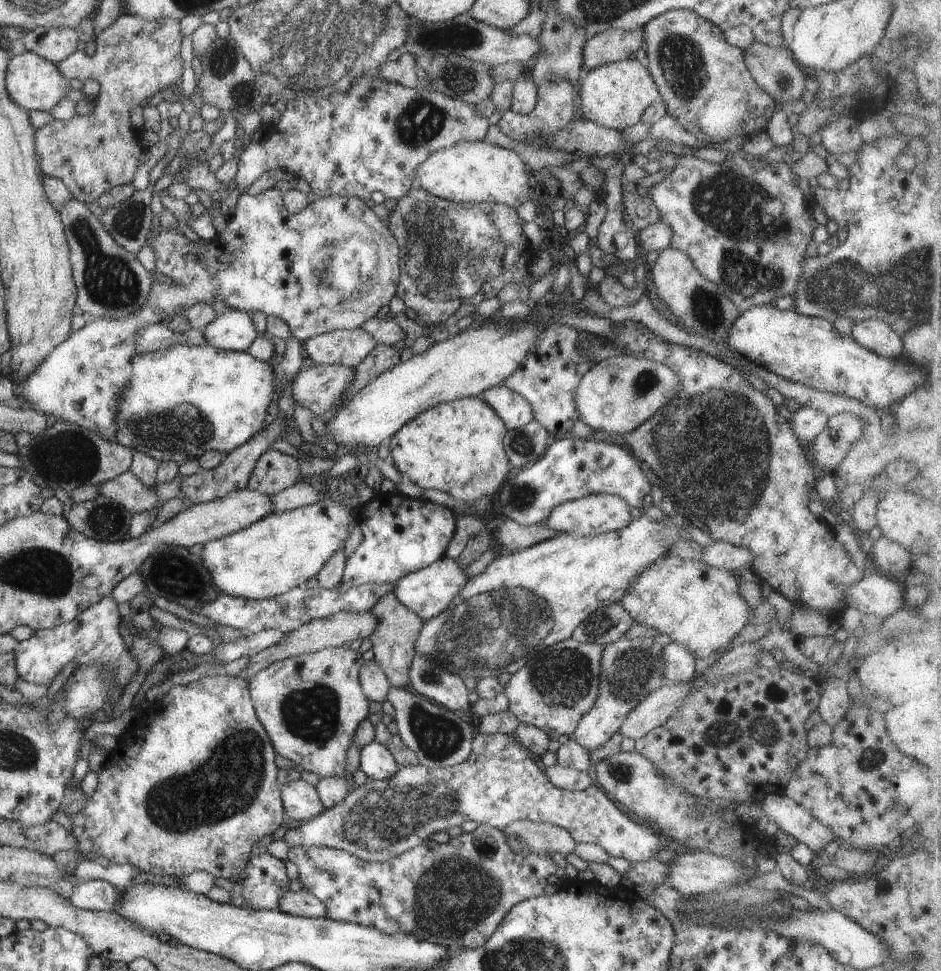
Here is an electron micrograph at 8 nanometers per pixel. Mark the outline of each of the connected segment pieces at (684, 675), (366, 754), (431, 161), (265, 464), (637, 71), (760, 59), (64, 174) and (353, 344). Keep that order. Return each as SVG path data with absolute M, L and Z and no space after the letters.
M672 641L662 651L664 668L662 675L668 684L689 681L695 674L696 655L687 647Z
M370 741L361 747L360 764L358 767L369 779L387 779L399 768L391 754L381 744Z
M460 141L433 152L414 171L410 189L422 189L437 199L455 203L500 203L519 207L529 200L527 167L511 150L484 141Z
M269 448L254 465L246 489L275 495L300 480L298 460Z
M631 58L612 61L582 73L578 89L582 118L607 129L623 131L640 122L645 108L659 96L647 68Z
M753 40L752 44L749 44L749 47L746 47L742 52L742 57L745 67L755 83L775 101L776 109L781 107L788 110L791 102L800 100L804 90L806 73L791 60L789 49L785 50L782 46L769 47Z
M123 12L93 38L96 47L93 56L86 58L83 52L75 50L57 64L58 70L69 80L84 82L92 78L100 85L99 94L93 100L94 110L89 115L75 115L65 122L54 119L35 132L35 152L42 174L58 179L78 202L88 204L97 201L111 188L132 183L138 157L145 147L140 143L140 133L129 129L128 116L135 106L145 106L146 98L169 89L173 84L178 88L183 72L179 23L174 19L143 21Z
M360 327L335 329L321 335L314 335L302 342L307 356L314 365L337 364L343 367L358 367L376 343Z

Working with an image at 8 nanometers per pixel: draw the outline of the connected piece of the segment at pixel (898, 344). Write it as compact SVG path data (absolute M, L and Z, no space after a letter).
M868 319L853 326L851 338L862 348L885 359L895 359L903 355L902 338L882 321Z

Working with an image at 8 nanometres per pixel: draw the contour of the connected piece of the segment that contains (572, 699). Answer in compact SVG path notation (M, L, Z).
M571 636L535 652L527 658L526 664L520 670L511 675L505 689L502 690L502 694L508 701L507 710L512 713L512 716L515 716L518 723L531 725L545 733L553 730L558 736L570 737L581 716L591 709L598 694L598 669L601 656L602 650L599 645L581 643L575 641Z

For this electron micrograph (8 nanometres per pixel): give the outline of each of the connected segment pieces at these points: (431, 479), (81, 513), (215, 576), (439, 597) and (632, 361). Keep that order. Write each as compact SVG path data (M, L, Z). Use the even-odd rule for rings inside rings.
M502 385L486 389L477 397L466 397L449 403L442 403L421 412L386 441L392 465L411 483L431 490L447 493L464 503L473 503L481 496L494 497L502 483L513 472L503 449L503 438L507 429L528 424L533 419L531 406L523 396Z
M98 495L96 498L73 503L65 514L71 529L98 542L122 541L128 534L131 514L116 501Z
M325 498L305 507L268 513L264 518L236 532L205 542L200 554L201 563L221 594L259 601L287 593L291 588L305 584L312 576L316 576L327 558L343 547L347 527L357 522L356 512L361 505L358 501L352 502L354 507L349 509L340 502Z
M443 556L432 564L399 578L394 584L392 594L405 608L417 614L423 622L442 612L455 594L466 584L466 580L467 576L464 575L460 566Z
M623 354L593 364L576 385L572 402L578 420L591 430L624 436L663 407L677 389L677 378L667 366Z

